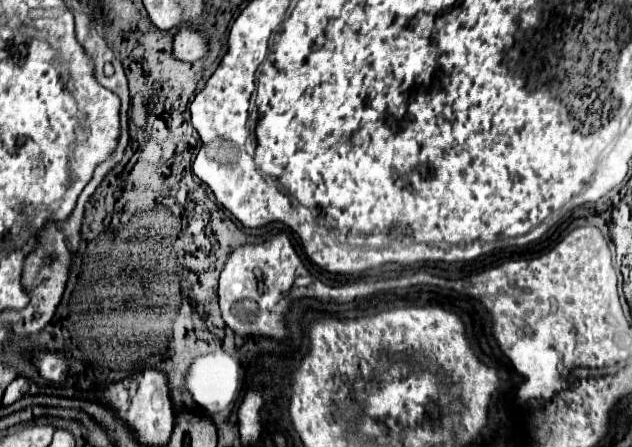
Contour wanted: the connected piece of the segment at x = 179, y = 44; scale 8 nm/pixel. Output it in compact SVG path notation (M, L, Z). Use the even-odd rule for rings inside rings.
M182 28L174 36L174 56L186 62L200 60L208 50L208 40L204 34L194 32L190 28Z

